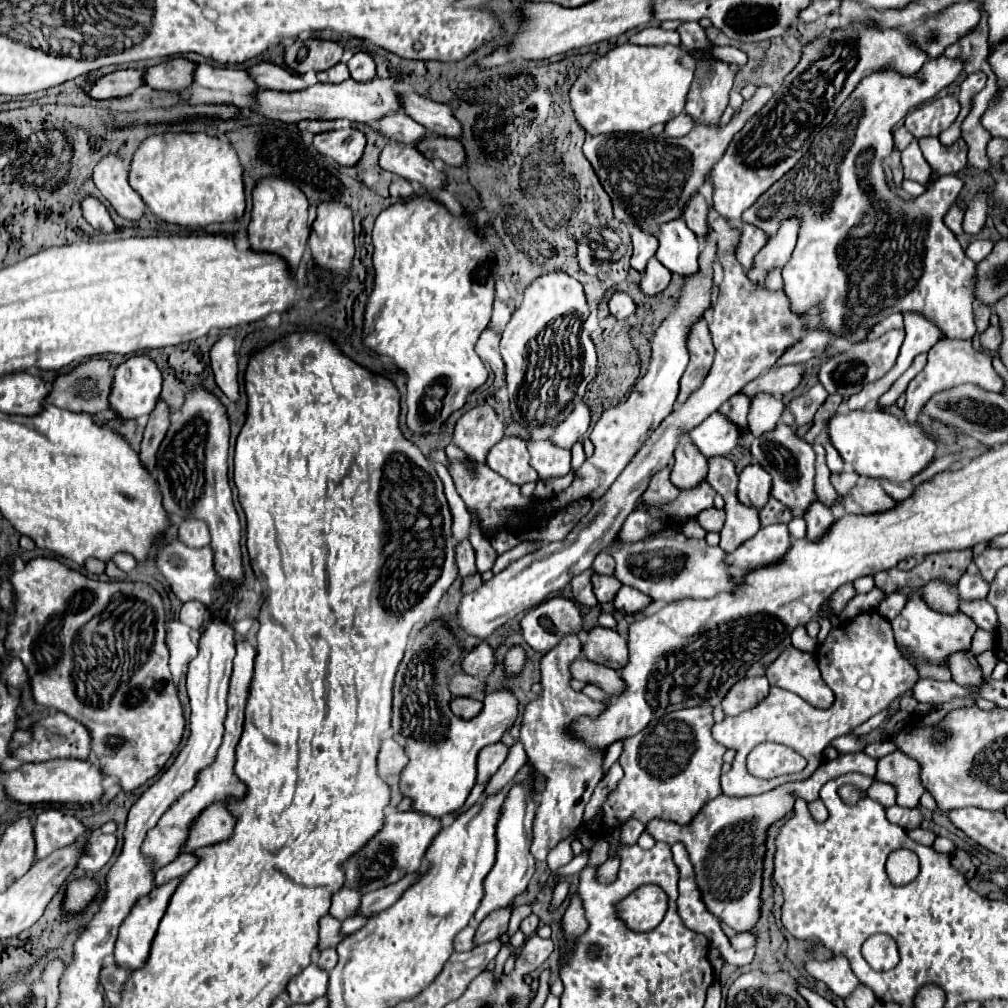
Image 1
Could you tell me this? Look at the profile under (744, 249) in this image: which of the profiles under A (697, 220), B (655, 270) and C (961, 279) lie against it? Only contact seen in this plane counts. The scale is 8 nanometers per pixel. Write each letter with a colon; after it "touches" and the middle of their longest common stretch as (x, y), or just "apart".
A: apart
B: apart
C: touches (757, 227)

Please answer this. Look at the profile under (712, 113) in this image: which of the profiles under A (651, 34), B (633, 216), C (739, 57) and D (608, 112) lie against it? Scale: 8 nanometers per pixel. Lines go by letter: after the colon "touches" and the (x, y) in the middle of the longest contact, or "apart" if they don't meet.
A: apart
B: touches (706, 123)
C: touches (720, 59)
D: touches (690, 84)

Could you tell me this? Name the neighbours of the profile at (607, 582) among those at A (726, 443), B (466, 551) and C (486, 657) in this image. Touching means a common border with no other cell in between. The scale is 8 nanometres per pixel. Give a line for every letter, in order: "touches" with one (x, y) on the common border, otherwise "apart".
A: apart
B: apart
C: apart

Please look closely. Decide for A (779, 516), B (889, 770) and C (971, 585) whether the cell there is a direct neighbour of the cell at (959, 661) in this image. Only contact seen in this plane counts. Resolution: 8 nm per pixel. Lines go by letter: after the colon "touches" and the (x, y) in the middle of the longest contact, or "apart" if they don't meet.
A: apart
B: apart
C: apart

